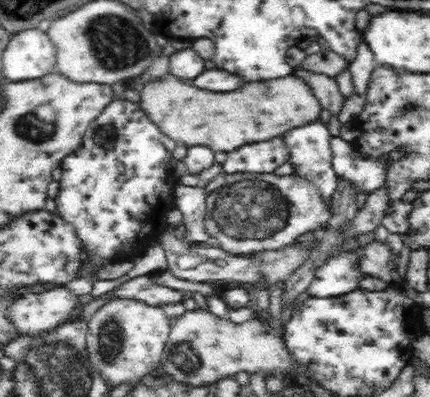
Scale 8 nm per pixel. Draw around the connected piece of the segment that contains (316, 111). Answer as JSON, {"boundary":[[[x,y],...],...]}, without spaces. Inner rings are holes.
{"boundary":[[[172,74],[148,80],[140,90],[141,111],[150,123],[177,144],[210,146],[215,152],[230,152],[243,144],[281,137],[288,130],[323,117],[322,106],[308,85],[293,75],[278,80],[254,81],[236,92],[210,92],[190,86]]]}

